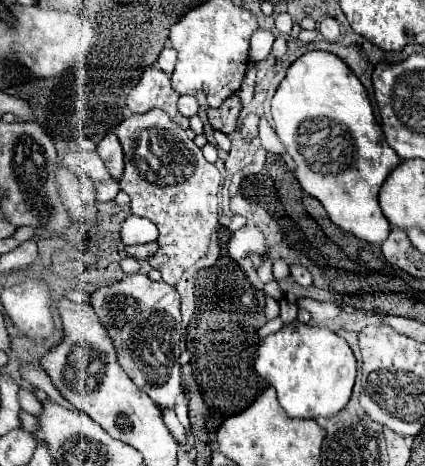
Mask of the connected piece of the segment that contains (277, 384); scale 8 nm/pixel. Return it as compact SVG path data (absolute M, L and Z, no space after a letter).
M290 322L260 342L254 368L270 386L274 386L280 406L290 418L330 418L350 400L356 358L348 342L332 330Z

